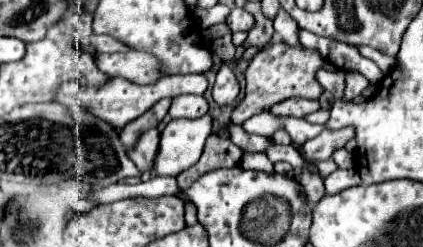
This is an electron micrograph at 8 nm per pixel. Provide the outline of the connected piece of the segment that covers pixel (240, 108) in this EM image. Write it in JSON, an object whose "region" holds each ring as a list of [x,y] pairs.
{"region":[[[268,43],[264,49],[260,49],[248,69],[246,69],[246,95],[244,99],[232,109],[230,121],[242,125],[248,117],[268,111],[274,103],[280,103],[288,97],[308,97],[318,99],[322,95],[320,83],[314,79],[314,73],[322,67],[324,59],[316,49],[294,49],[286,43]]]}

